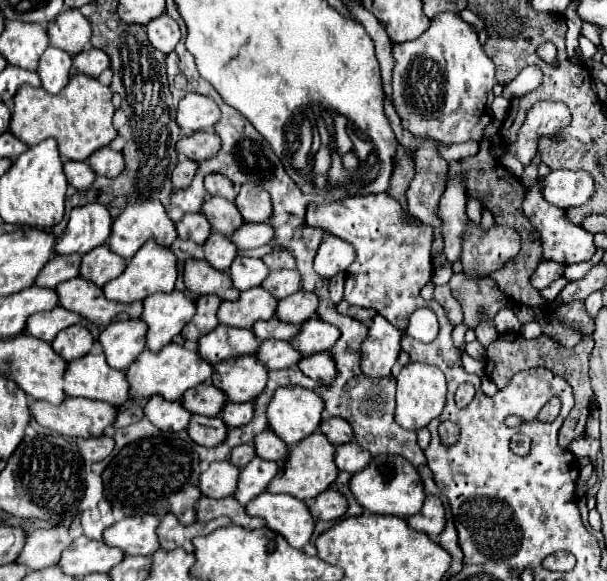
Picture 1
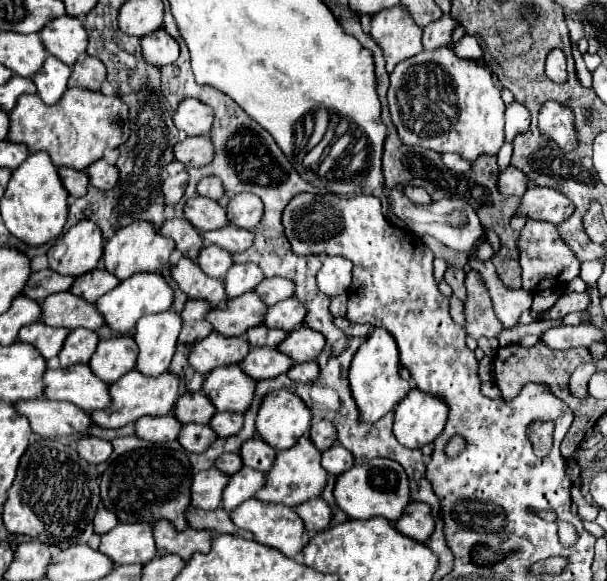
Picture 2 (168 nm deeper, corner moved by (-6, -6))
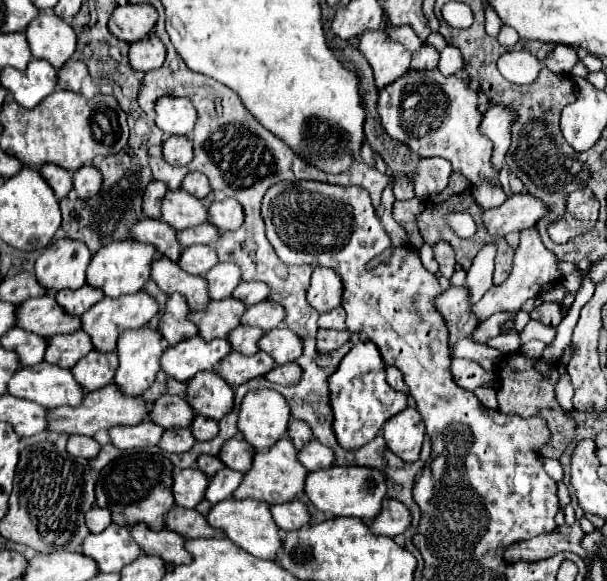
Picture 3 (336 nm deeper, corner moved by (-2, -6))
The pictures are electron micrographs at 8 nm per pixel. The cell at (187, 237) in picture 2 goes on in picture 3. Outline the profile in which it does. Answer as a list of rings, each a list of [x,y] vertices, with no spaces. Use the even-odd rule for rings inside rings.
[[[141,219],[139,223],[135,223],[135,227],[131,227],[129,239],[145,243],[145,245],[153,245],[159,253],[167,255],[175,263],[181,255],[181,247],[175,239],[175,229],[161,219],[159,221],[157,219]]]

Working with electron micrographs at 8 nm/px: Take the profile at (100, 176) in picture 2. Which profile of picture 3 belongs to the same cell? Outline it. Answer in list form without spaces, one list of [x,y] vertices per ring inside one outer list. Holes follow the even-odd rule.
[[[85,165],[73,173],[73,189],[79,199],[89,199],[101,189],[101,173],[93,165]]]

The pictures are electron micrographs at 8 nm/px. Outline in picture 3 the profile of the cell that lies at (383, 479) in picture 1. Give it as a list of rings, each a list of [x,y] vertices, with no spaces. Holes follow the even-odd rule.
[[[331,465],[327,469],[311,471],[307,475],[305,495],[323,513],[333,513],[335,517],[359,517],[365,523],[369,523],[379,515],[381,501],[387,495],[387,485],[385,485],[385,475],[379,469],[369,469],[359,465],[349,465],[349,467]]]

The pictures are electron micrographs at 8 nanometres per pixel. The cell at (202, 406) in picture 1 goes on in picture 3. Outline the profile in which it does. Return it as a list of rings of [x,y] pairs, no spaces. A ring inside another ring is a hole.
[[[161,395],[149,411],[149,421],[161,425],[163,429],[175,427],[189,427],[195,413],[191,411],[189,403],[179,395]]]

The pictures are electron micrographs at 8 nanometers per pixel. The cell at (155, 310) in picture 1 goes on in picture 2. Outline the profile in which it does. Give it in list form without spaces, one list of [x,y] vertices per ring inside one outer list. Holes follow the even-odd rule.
[[[175,311],[145,315],[143,319],[139,319],[133,337],[139,347],[137,369],[141,373],[161,375],[169,369],[171,357],[177,349],[177,337],[181,327],[181,315]]]

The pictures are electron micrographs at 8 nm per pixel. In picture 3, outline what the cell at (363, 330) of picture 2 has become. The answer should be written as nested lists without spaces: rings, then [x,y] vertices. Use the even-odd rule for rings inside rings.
[[[319,329],[317,331],[317,351],[319,353],[331,353],[335,349],[339,349],[343,343],[349,341],[349,331],[327,331],[327,329]]]

